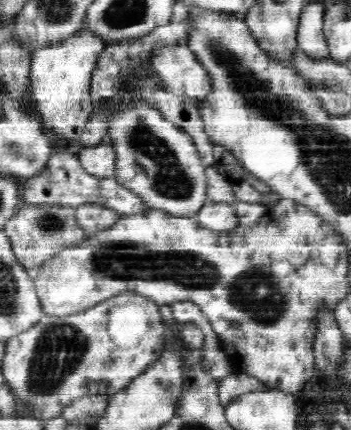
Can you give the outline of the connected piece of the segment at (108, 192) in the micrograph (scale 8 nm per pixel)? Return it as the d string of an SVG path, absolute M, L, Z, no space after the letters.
M53 151L47 167L37 177L20 181L20 193L22 205L53 204L75 207L81 204L94 203L104 205L127 216L134 215L135 212L151 211L151 208L148 208L145 202L137 197L137 194L125 189L115 175L110 178L95 178L82 169L77 155L67 152Z

